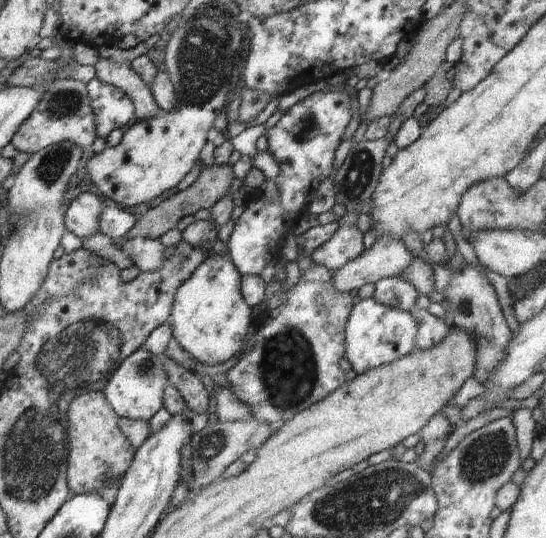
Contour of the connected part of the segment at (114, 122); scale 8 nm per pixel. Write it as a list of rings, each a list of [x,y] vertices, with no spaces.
[[[97,78],[87,83],[86,89],[95,117],[97,137],[106,140],[113,130],[121,130],[131,121],[135,113],[134,105],[121,89],[107,85]]]

